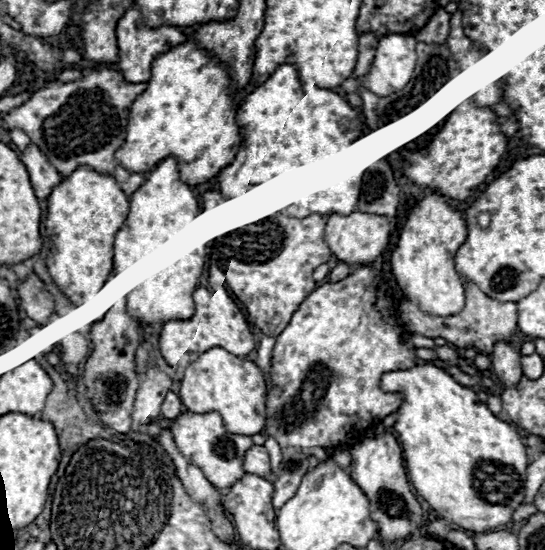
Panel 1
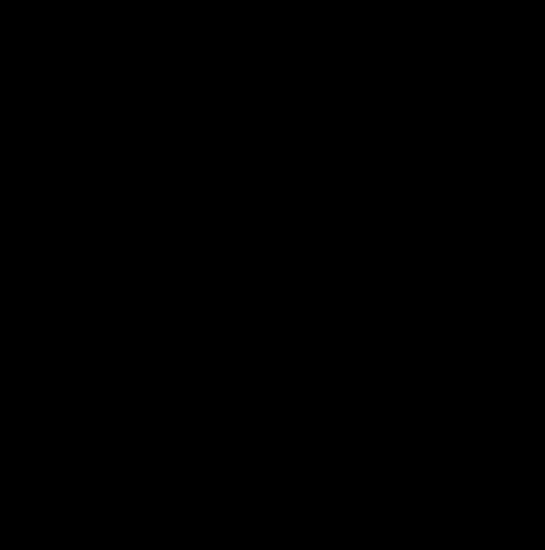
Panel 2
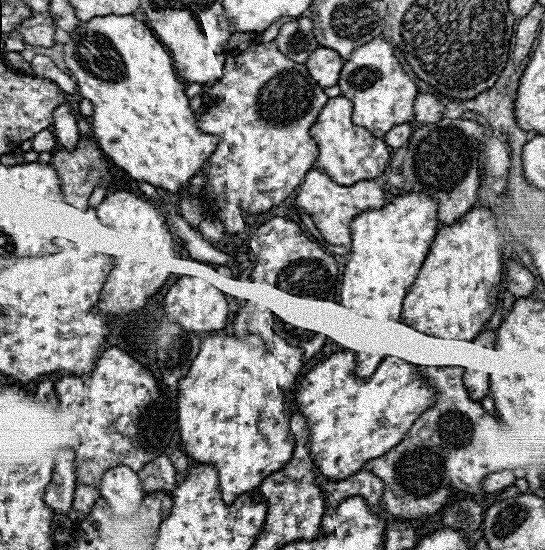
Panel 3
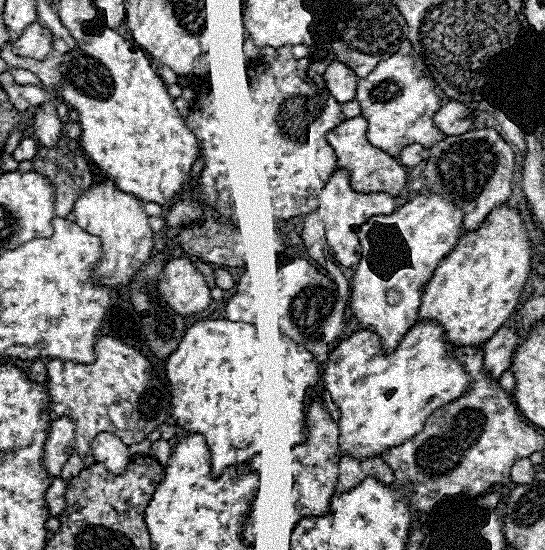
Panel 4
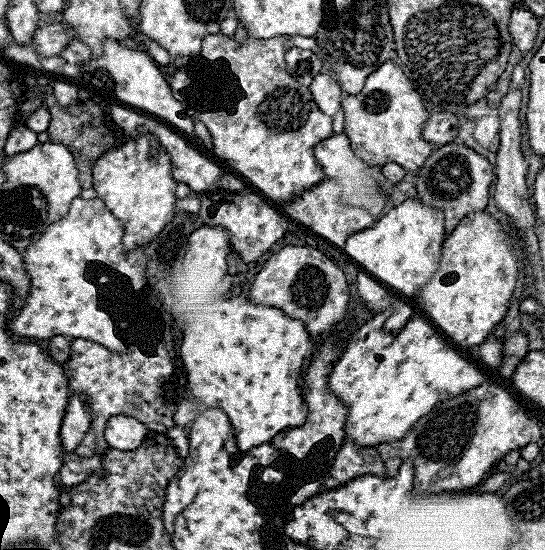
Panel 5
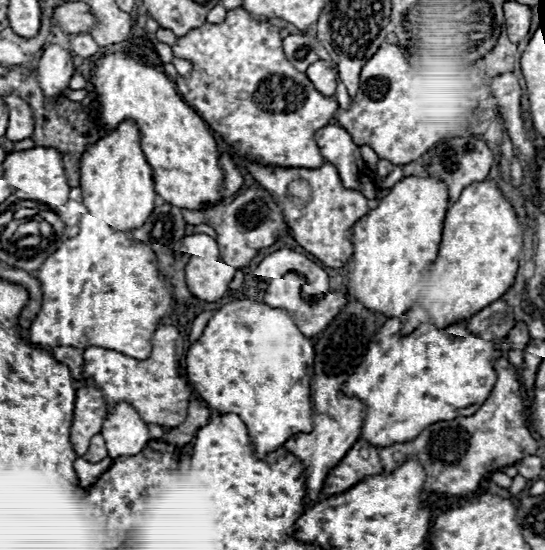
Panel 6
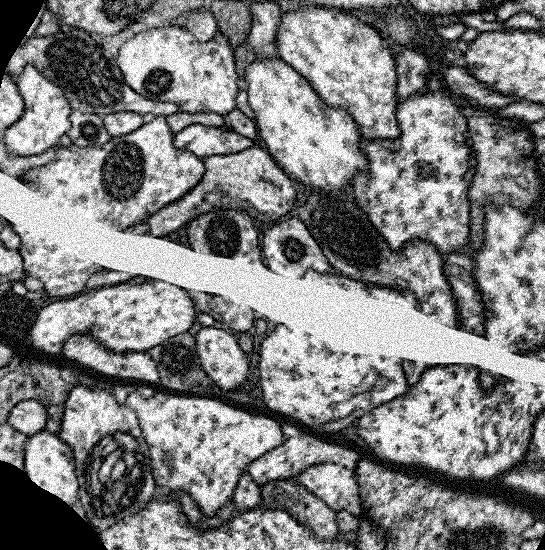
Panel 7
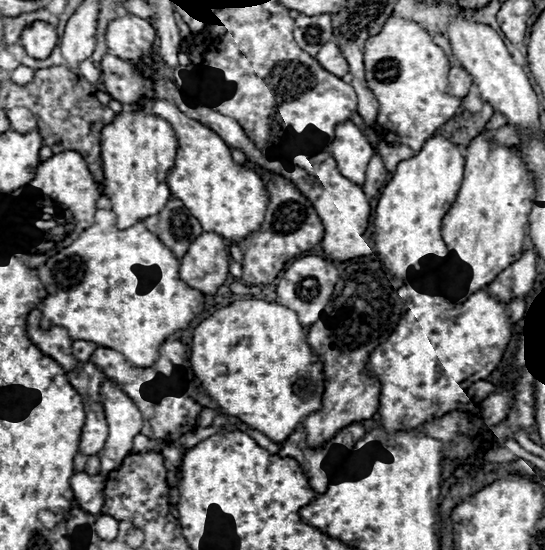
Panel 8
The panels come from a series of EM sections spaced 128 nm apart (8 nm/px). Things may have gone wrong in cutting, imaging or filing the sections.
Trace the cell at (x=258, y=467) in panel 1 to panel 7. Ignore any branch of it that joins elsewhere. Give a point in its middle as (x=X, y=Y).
(x=125, y=123)

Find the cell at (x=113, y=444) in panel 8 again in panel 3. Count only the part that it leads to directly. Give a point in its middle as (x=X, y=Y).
(x=123, y=492)

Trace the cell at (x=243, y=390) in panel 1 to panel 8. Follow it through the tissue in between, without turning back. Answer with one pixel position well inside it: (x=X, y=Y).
(x=352, y=151)

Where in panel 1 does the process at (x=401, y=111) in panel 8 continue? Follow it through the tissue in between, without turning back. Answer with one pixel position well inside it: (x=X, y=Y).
(x=201, y=436)

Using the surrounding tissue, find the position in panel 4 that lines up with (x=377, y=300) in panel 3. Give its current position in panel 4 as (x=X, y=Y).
(x=384, y=317)

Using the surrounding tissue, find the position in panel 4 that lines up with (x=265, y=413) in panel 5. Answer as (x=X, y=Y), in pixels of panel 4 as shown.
(x=248, y=429)

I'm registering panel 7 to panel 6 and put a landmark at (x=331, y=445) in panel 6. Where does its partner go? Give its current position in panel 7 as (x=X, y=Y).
(x=446, y=300)

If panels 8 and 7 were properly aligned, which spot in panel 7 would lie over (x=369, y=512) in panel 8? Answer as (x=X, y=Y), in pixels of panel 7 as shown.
(x=519, y=290)

